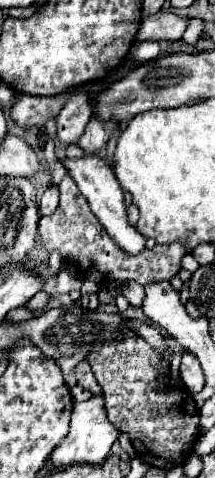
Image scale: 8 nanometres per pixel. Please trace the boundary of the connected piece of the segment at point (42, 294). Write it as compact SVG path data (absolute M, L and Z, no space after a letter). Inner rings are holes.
M40 291L36 293L25 305L25 307L29 307L32 311L40 311L44 309L50 300L51 295L45 291Z

